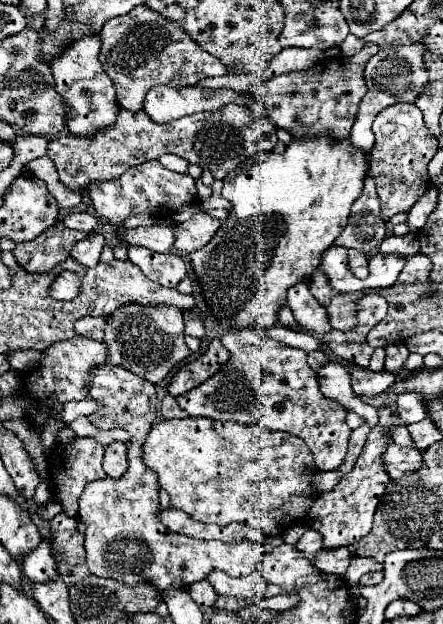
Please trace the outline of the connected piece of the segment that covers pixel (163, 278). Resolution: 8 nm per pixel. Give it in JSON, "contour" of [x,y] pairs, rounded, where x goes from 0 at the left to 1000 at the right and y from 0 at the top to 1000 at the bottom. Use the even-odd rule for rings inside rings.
{"contour":[[[291,396],[291,418],[305,421],[323,441],[368,460],[400,460],[422,441],[422,425],[400,409],[368,409],[327,396]]]}

